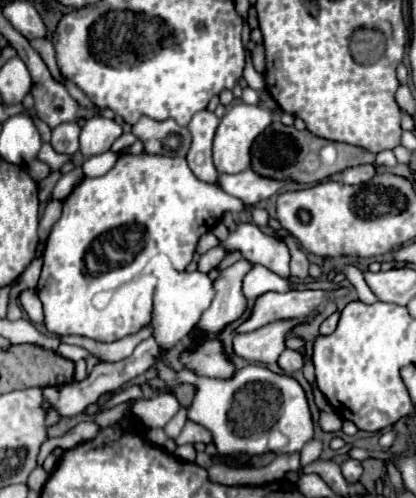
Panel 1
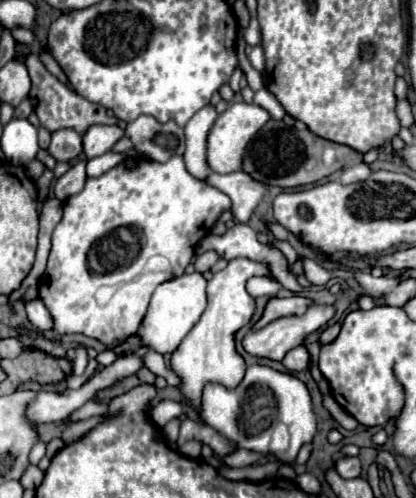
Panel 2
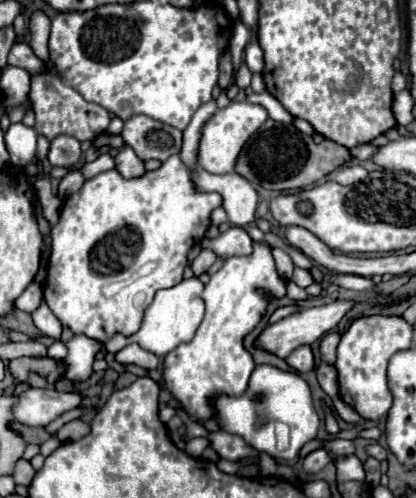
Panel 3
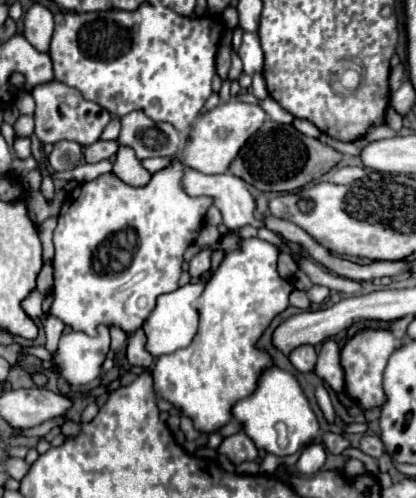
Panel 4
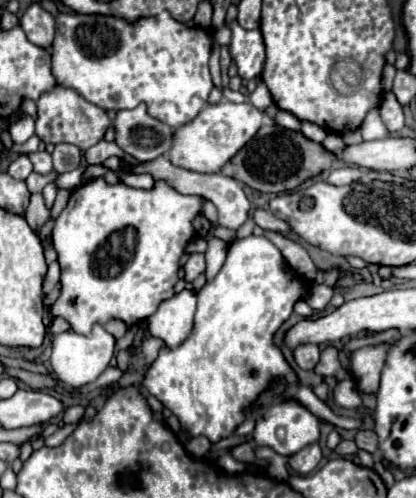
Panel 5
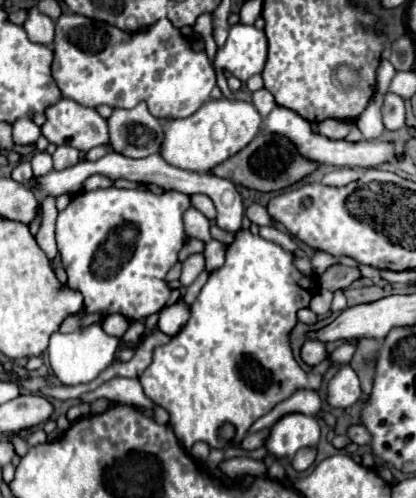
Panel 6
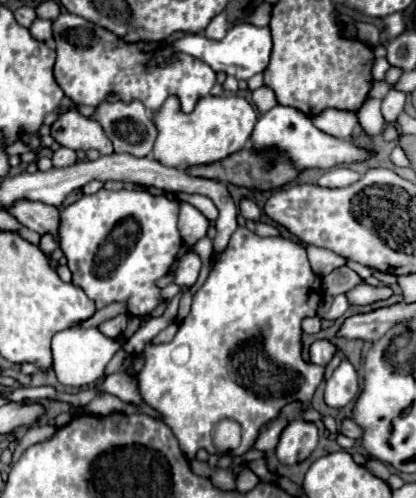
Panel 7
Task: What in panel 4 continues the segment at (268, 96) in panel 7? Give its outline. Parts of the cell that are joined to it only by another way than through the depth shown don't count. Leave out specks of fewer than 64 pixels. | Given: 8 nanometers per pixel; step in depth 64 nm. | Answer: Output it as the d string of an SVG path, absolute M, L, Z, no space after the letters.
M256 74L256 76L252 76L252 78L254 78L252 94L256 96L256 100L264 100L264 98L268 98L268 90L266 90L266 82L264 82L262 74Z

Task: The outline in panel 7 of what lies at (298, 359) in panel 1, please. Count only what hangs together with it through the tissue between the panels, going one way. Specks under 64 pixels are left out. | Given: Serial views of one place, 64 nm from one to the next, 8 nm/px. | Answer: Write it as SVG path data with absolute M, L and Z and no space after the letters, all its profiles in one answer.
M316 340L312 346L310 346L310 360L314 364L320 364L320 366L328 366L328 362L334 358L336 354L336 344L330 342L330 340Z

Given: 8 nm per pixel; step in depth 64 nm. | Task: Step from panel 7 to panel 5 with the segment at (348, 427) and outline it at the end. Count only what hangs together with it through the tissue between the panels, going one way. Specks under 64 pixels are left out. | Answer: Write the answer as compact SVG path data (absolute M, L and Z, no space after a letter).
M358 430L356 436L354 436L354 442L358 448L374 454L376 452L376 446L378 446L378 440L376 440L376 434L372 430Z

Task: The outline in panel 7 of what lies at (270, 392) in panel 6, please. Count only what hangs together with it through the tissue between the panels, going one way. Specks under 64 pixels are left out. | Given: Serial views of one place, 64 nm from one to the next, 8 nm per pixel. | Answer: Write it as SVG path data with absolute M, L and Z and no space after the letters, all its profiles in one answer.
M246 226L236 228L228 248L214 262L210 276L196 290L190 314L180 322L172 342L146 342L144 366L134 374L142 400L152 406L172 428L182 452L192 460L198 450L216 454L210 432L214 424L232 418L242 426L242 446L236 456L254 448L260 432L280 416L282 408L300 402L308 404L324 378L324 368L302 358L302 320L316 316L322 302L322 280L308 264L306 248L282 236L262 238Z

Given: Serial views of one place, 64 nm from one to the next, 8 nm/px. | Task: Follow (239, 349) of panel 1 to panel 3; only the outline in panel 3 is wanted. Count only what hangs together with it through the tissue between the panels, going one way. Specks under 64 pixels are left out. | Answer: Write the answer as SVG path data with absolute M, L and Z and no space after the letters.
M336 300L332 304L324 304L324 306L316 306L316 308L306 308L306 310L298 310L294 314L290 314L288 318L282 318L276 324L270 324L262 336L258 338L256 346L258 348L266 348L268 352L286 358L294 348L302 346L302 344L314 344L316 340L320 340L324 334L336 330L338 322L354 308L352 300Z

